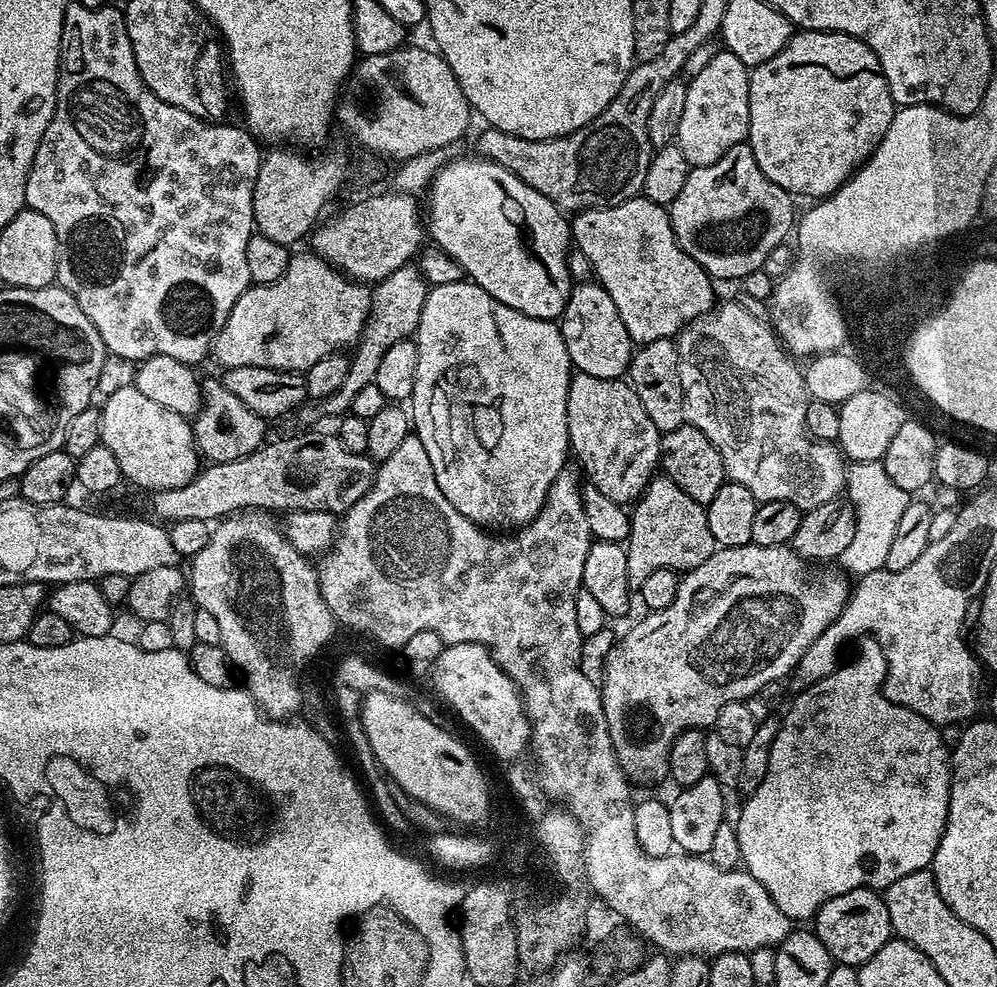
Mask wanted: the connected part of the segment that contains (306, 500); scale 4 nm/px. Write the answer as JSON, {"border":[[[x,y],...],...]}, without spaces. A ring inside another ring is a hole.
{"border":[[[312,432],[309,436],[288,436],[285,440],[274,441],[273,444],[271,442],[265,443],[256,452],[250,453],[246,457],[240,457],[236,461],[222,462],[221,464],[209,463],[207,466],[201,467],[196,477],[190,482],[186,482],[186,486],[178,486],[174,490],[162,490],[161,492],[151,493],[150,500],[152,500],[152,512],[157,516],[153,517],[157,521],[167,522],[169,525],[186,522],[186,518],[198,518],[199,520],[216,522],[221,518],[227,518],[245,510],[273,510],[272,508],[277,508],[280,514],[287,514],[289,512],[331,512],[333,514],[343,514],[354,506],[354,502],[358,502],[371,490],[372,482],[376,479],[376,469],[377,465],[371,456],[363,452],[346,450],[346,446],[342,446],[339,435],[332,434],[332,436],[327,436],[324,432]]]}

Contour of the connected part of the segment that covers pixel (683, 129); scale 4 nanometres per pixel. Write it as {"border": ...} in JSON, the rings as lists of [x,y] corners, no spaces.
{"border":[[[720,50],[714,58],[710,59],[698,76],[687,81],[686,107],[682,109],[682,122],[678,122],[678,134],[675,143],[680,145],[682,154],[686,154],[692,168],[710,166],[726,154],[736,144],[745,143],[750,122],[750,102],[748,101],[748,77],[750,70],[734,54],[727,50]]]}

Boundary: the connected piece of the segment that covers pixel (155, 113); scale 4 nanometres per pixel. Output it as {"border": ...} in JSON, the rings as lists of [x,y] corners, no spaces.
{"border":[[[79,2],[69,3],[60,39],[60,78],[56,81],[56,109],[52,121],[42,134],[42,142],[34,154],[30,174],[26,178],[25,205],[38,214],[46,214],[58,234],[58,262],[56,284],[69,292],[82,306],[86,318],[94,322],[94,330],[102,334],[105,349],[113,356],[121,356],[139,362],[151,356],[178,358],[183,364],[199,365],[199,360],[212,351],[216,335],[226,326],[234,302],[252,284],[250,266],[246,262],[246,242],[254,235],[254,186],[262,159],[262,148],[257,137],[247,127],[235,128],[229,122],[200,120],[194,114],[178,106],[162,102],[146,86],[134,62],[134,50],[130,46],[130,34],[126,34],[123,11],[118,7],[87,8]]]}

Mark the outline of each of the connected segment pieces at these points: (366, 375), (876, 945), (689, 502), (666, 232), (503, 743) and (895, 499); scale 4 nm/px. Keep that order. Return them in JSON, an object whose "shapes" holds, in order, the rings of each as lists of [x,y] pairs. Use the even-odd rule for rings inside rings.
{"shapes":[[[[409,262],[403,264],[398,270],[394,270],[394,274],[379,281],[371,289],[370,310],[360,339],[356,341],[354,351],[351,353],[346,382],[342,382],[342,386],[338,386],[334,394],[323,397],[322,404],[324,404],[326,415],[333,416],[333,418],[345,415],[351,409],[358,390],[362,390],[362,386],[375,381],[378,366],[382,363],[382,354],[386,354],[386,350],[390,350],[394,342],[415,337],[416,327],[422,318],[422,306],[426,306],[429,287],[419,267]]],[[[855,888],[846,894],[838,894],[838,898],[830,898],[830,902],[816,911],[814,931],[836,964],[853,966],[874,958],[874,954],[878,954],[878,950],[894,936],[890,910],[886,910],[883,895],[875,888]]],[[[657,474],[652,477],[639,500],[631,505],[630,515],[626,570],[633,589],[639,590],[642,582],[646,582],[646,574],[654,574],[654,570],[683,574],[702,566],[702,562],[709,560],[717,550],[714,534],[710,534],[707,507],[694,502],[694,498],[668,476]]],[[[641,194],[613,208],[587,208],[571,217],[570,236],[578,251],[590,258],[595,279],[614,298],[614,306],[618,306],[618,314],[622,314],[622,322],[626,322],[626,330],[637,345],[675,337],[691,320],[712,311],[713,277],[680,248],[665,205],[650,202]]],[[[447,645],[436,663],[435,676],[441,698],[484,739],[485,746],[498,759],[512,762],[525,755],[532,735],[532,722],[524,708],[524,699],[484,645]]],[[[881,461],[851,463],[845,473],[846,496],[856,514],[854,537],[840,556],[841,567],[856,576],[884,567],[899,519],[910,502],[909,493],[894,486]]]]}

